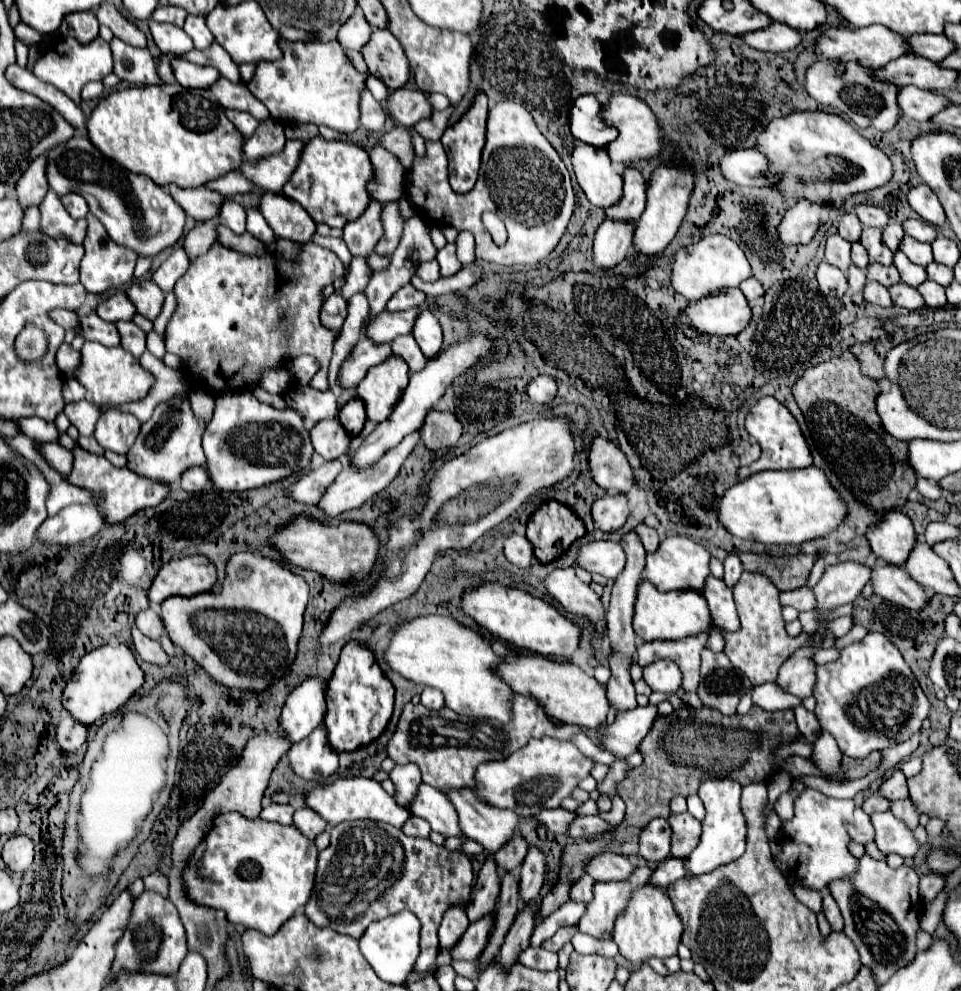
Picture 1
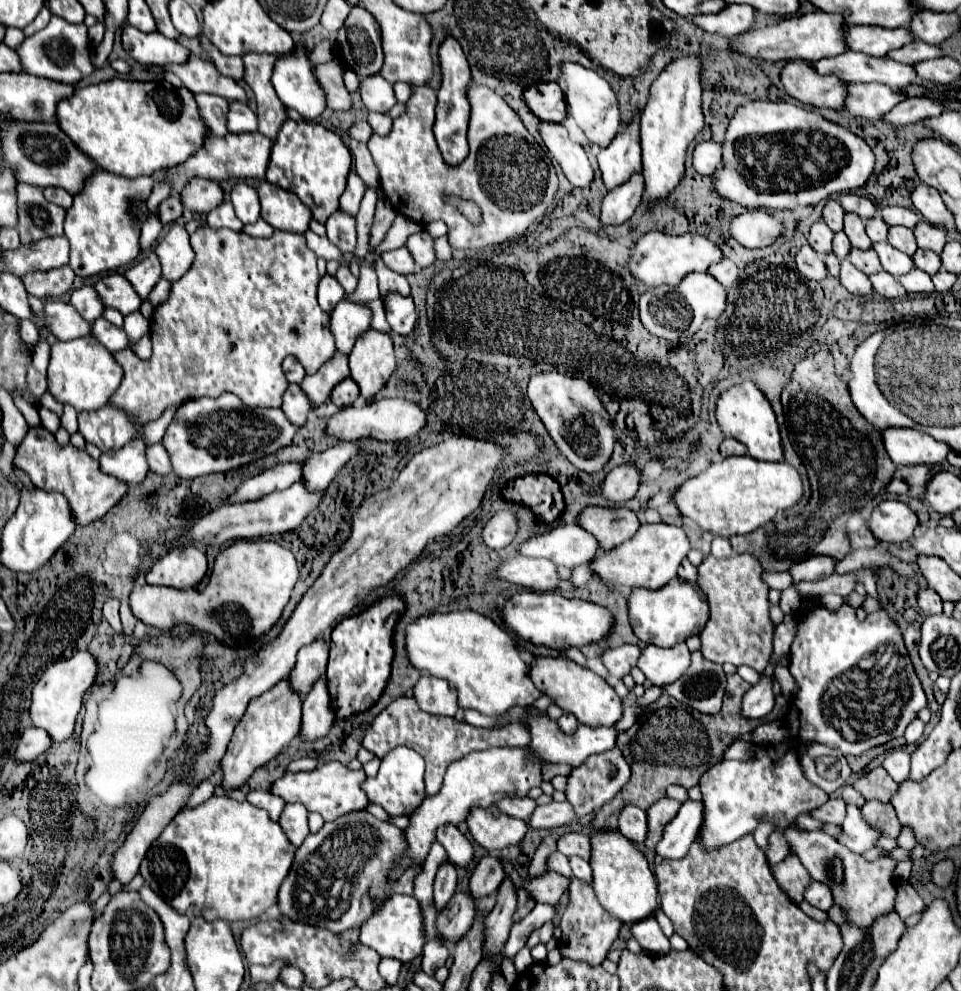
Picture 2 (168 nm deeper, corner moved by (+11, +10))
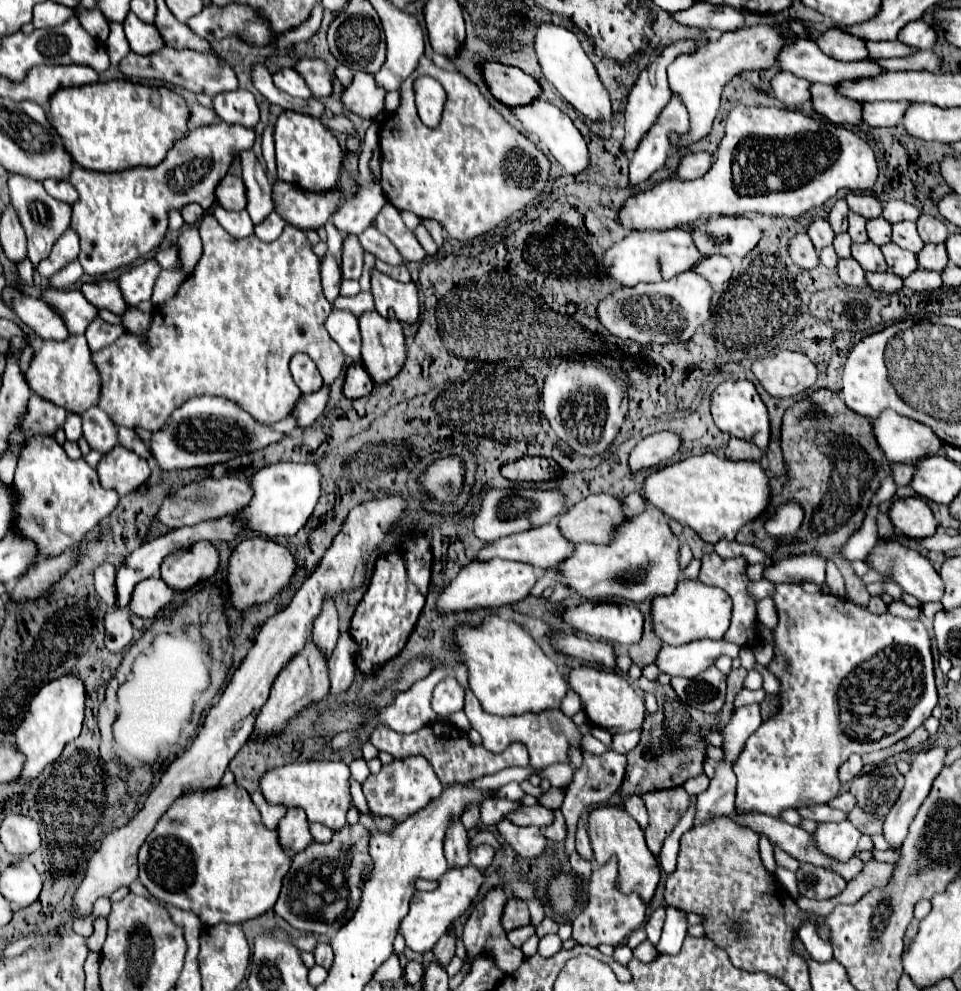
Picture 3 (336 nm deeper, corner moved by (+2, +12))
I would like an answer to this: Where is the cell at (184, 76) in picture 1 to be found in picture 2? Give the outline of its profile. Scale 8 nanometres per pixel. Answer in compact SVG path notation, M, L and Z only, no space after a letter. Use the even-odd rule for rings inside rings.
M129 24L123 28L121 42L123 42L123 48L129 52L129 56L143 66L145 64L163 66L173 62L185 62L185 58L189 56L189 50L179 42L173 42L157 32L145 34Z

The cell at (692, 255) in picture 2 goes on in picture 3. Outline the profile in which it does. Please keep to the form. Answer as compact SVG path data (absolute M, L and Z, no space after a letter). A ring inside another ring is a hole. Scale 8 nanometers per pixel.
M674 228L664 232L630 232L622 242L614 244L604 254L604 268L612 274L612 278L624 286L636 286L638 282L660 282L670 280L686 270L692 270L700 260L704 260L702 252L698 252L692 234Z

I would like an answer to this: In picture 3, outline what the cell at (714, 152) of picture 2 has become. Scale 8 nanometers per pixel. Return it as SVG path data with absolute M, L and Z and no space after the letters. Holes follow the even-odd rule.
M738 104L730 110L728 114L728 122L726 122L726 136L722 138L720 146L718 146L718 158L714 162L714 154L710 152L696 152L696 154L688 154L682 158L680 168L678 168L678 178L666 180L656 184L652 190L640 192L638 196L632 196L626 200L626 204L620 210L620 222L626 230L670 230L688 222L698 220L698 216L744 216L750 212L760 212L760 214L774 214L774 216L800 216L804 212L808 212L810 208L822 206L826 200L834 198L840 190L870 190L878 178L878 164L876 164L876 156L872 152L872 148L868 146L868 142L864 142L858 134L854 134L852 130L846 130L844 126L838 124L830 124L830 120L822 120L822 118L812 118L806 116L798 110L786 110L786 108L776 108L776 106L744 106Z

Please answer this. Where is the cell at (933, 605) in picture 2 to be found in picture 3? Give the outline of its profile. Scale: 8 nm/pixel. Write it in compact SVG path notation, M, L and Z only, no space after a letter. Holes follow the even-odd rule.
M878 542L872 550L872 554L868 556L872 560L872 566L880 572L880 574L892 574L892 580L896 584L900 584L900 588L908 594L912 594L914 598L918 598L922 604L924 602L940 602L942 600L942 592L944 592L944 584L942 578L938 576L938 572L932 568L932 564L920 556L916 550L902 546L898 542Z

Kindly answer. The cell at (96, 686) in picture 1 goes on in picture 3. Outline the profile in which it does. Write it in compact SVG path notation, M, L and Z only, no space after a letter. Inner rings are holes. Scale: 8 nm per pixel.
M64 674L44 684L38 690L38 694L30 702L30 708L20 728L16 730L16 746L26 756L24 770L22 770L24 780L36 778L50 762L54 762L62 754L62 748L70 740L76 740L76 736L82 732L84 706L86 706L86 686L78 676Z

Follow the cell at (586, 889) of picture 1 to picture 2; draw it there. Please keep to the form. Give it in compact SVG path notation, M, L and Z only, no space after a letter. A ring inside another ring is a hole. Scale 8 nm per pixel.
M503 861L505 875L510 877L519 888L527 890L527 894L541 904L557 904L557 900L561 898L561 894L569 888L571 878L559 876L559 874L545 874L541 878L533 878L533 880L525 880L519 876L515 865L510 862Z

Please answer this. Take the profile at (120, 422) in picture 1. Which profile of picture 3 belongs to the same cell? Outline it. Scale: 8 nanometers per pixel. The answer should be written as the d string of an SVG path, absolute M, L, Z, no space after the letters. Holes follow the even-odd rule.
M98 406L82 412L82 420L84 420L84 438L88 440L92 450L106 454L110 452L110 448L118 444L116 424Z

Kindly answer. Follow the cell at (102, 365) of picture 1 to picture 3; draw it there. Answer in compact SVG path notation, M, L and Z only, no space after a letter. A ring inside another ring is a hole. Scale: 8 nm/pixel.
M84 334L68 336L64 342L56 340L42 342L26 372L26 382L34 394L54 402L56 406L62 406L66 412L76 412L76 414L82 414L90 406L98 404L100 384L102 384L98 368L94 368L92 352L86 344Z

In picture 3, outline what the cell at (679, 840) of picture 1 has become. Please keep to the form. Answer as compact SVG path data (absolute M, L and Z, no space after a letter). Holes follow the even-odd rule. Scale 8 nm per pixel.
M678 786L670 790L648 792L642 800L650 816L650 826L646 828L646 842L648 842L650 852L658 856L664 838L674 830L682 814L686 814L690 806L690 796L686 794L682 786Z

